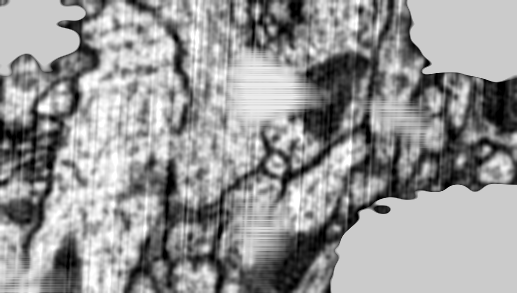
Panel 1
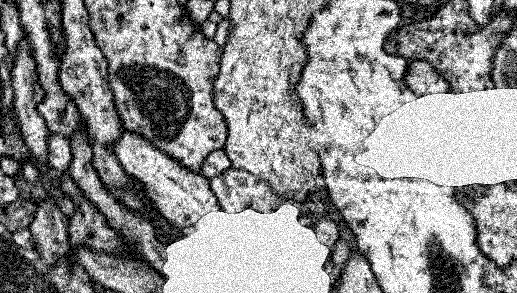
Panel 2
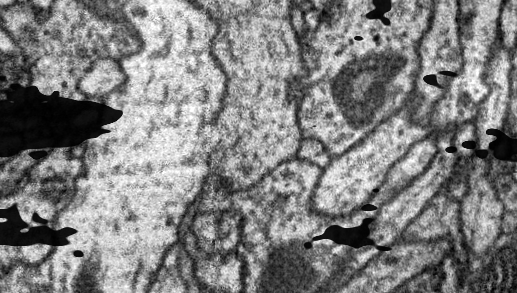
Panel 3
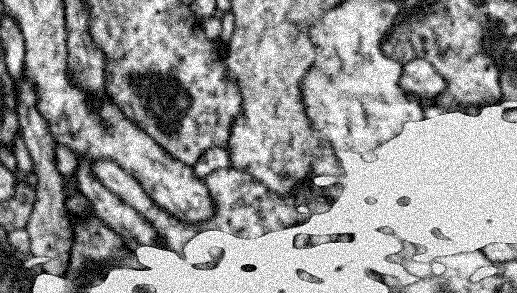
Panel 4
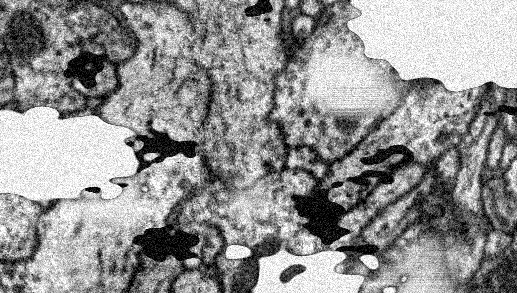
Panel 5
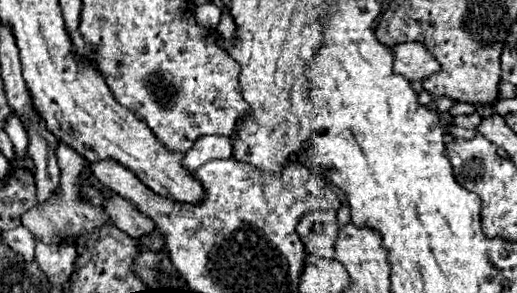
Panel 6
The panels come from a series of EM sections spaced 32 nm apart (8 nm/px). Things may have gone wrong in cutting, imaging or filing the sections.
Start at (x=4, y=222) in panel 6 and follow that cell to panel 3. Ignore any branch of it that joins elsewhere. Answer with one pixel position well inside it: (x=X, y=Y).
(x=514, y=197)

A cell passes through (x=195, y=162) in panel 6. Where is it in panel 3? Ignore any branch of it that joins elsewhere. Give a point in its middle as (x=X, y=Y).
(x=311, y=151)

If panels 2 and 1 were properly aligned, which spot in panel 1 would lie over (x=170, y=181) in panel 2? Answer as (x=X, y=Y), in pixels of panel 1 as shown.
(x=323, y=177)

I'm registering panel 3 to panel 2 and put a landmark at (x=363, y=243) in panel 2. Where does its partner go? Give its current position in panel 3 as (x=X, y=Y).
(x=168, y=239)

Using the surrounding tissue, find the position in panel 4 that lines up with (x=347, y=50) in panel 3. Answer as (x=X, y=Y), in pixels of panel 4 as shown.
(x=177, y=62)

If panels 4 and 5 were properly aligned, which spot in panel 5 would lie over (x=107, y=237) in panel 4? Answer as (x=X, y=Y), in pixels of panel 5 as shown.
(x=409, y=237)

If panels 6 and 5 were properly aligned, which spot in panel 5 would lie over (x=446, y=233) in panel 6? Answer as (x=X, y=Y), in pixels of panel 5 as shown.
(x=71, y=251)

